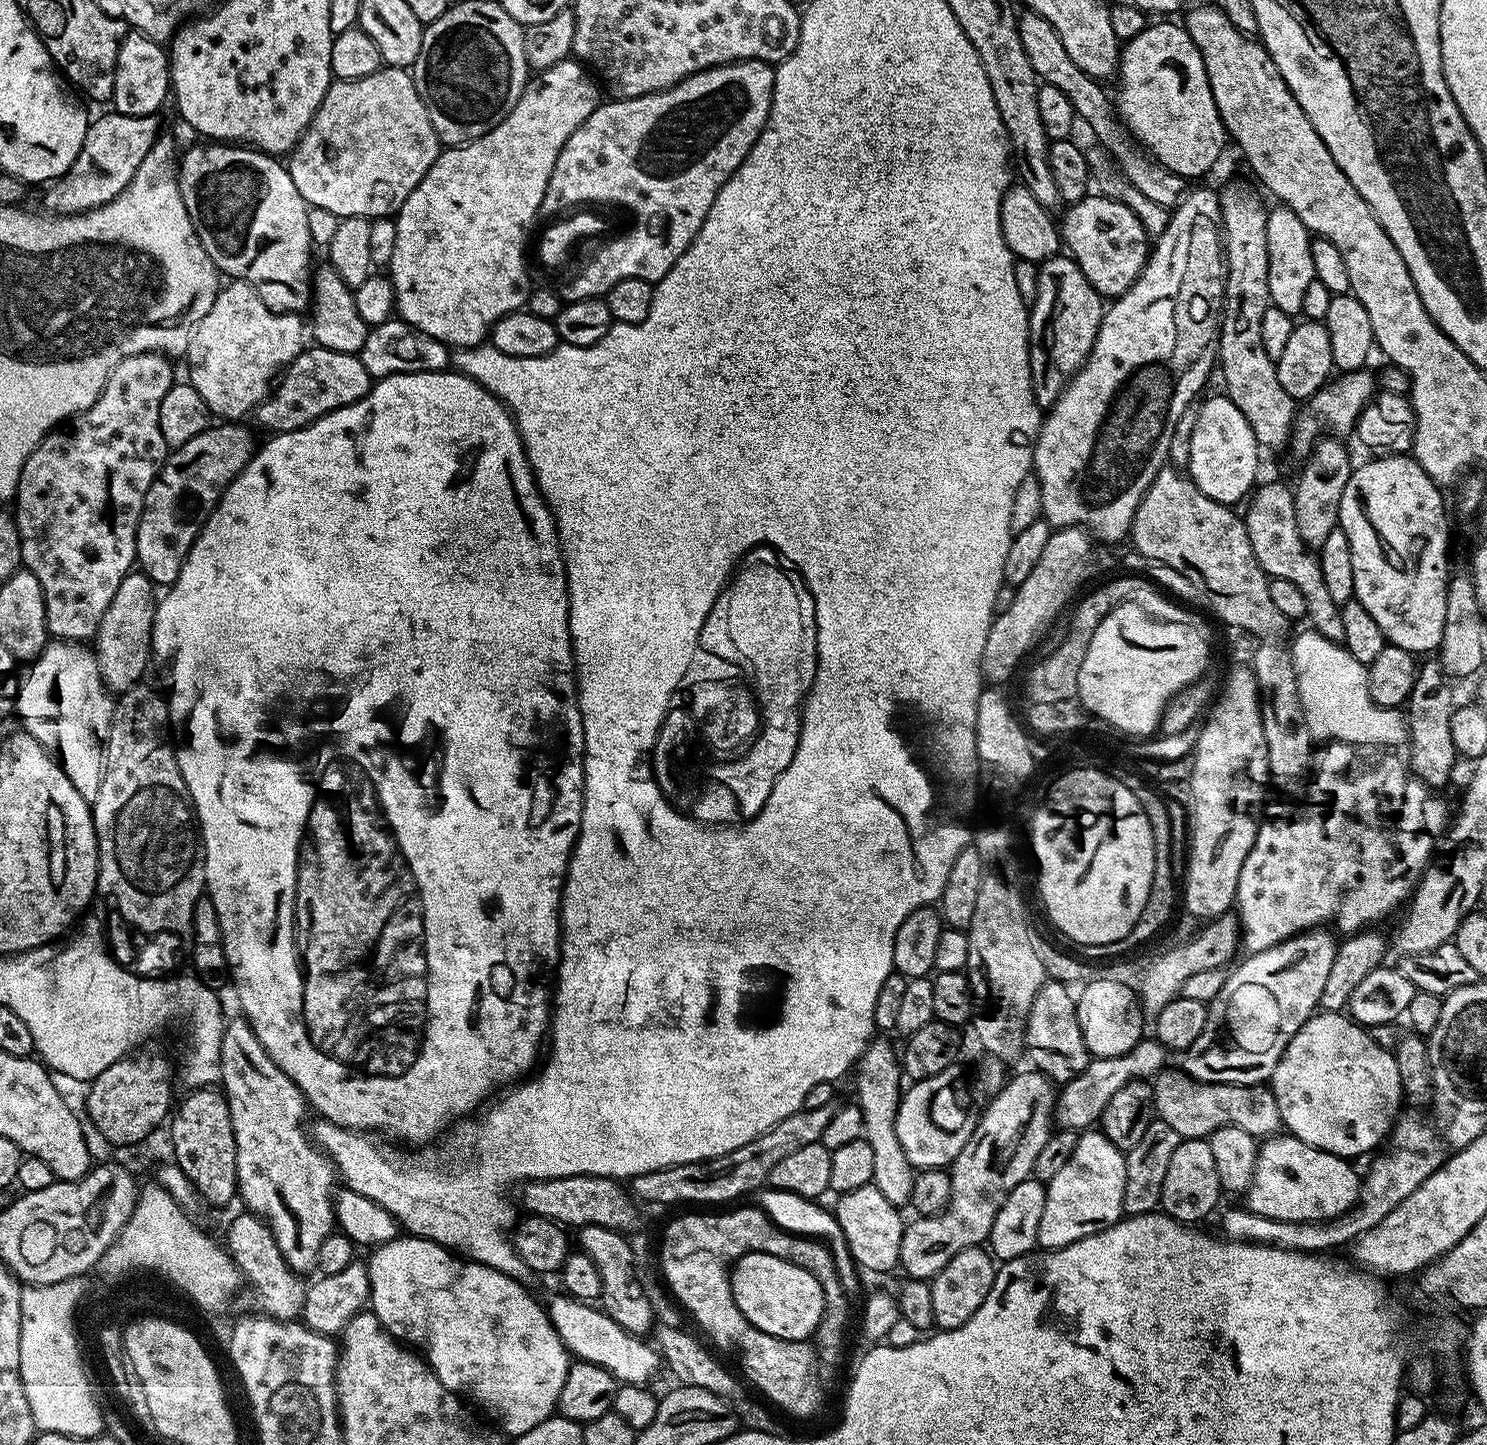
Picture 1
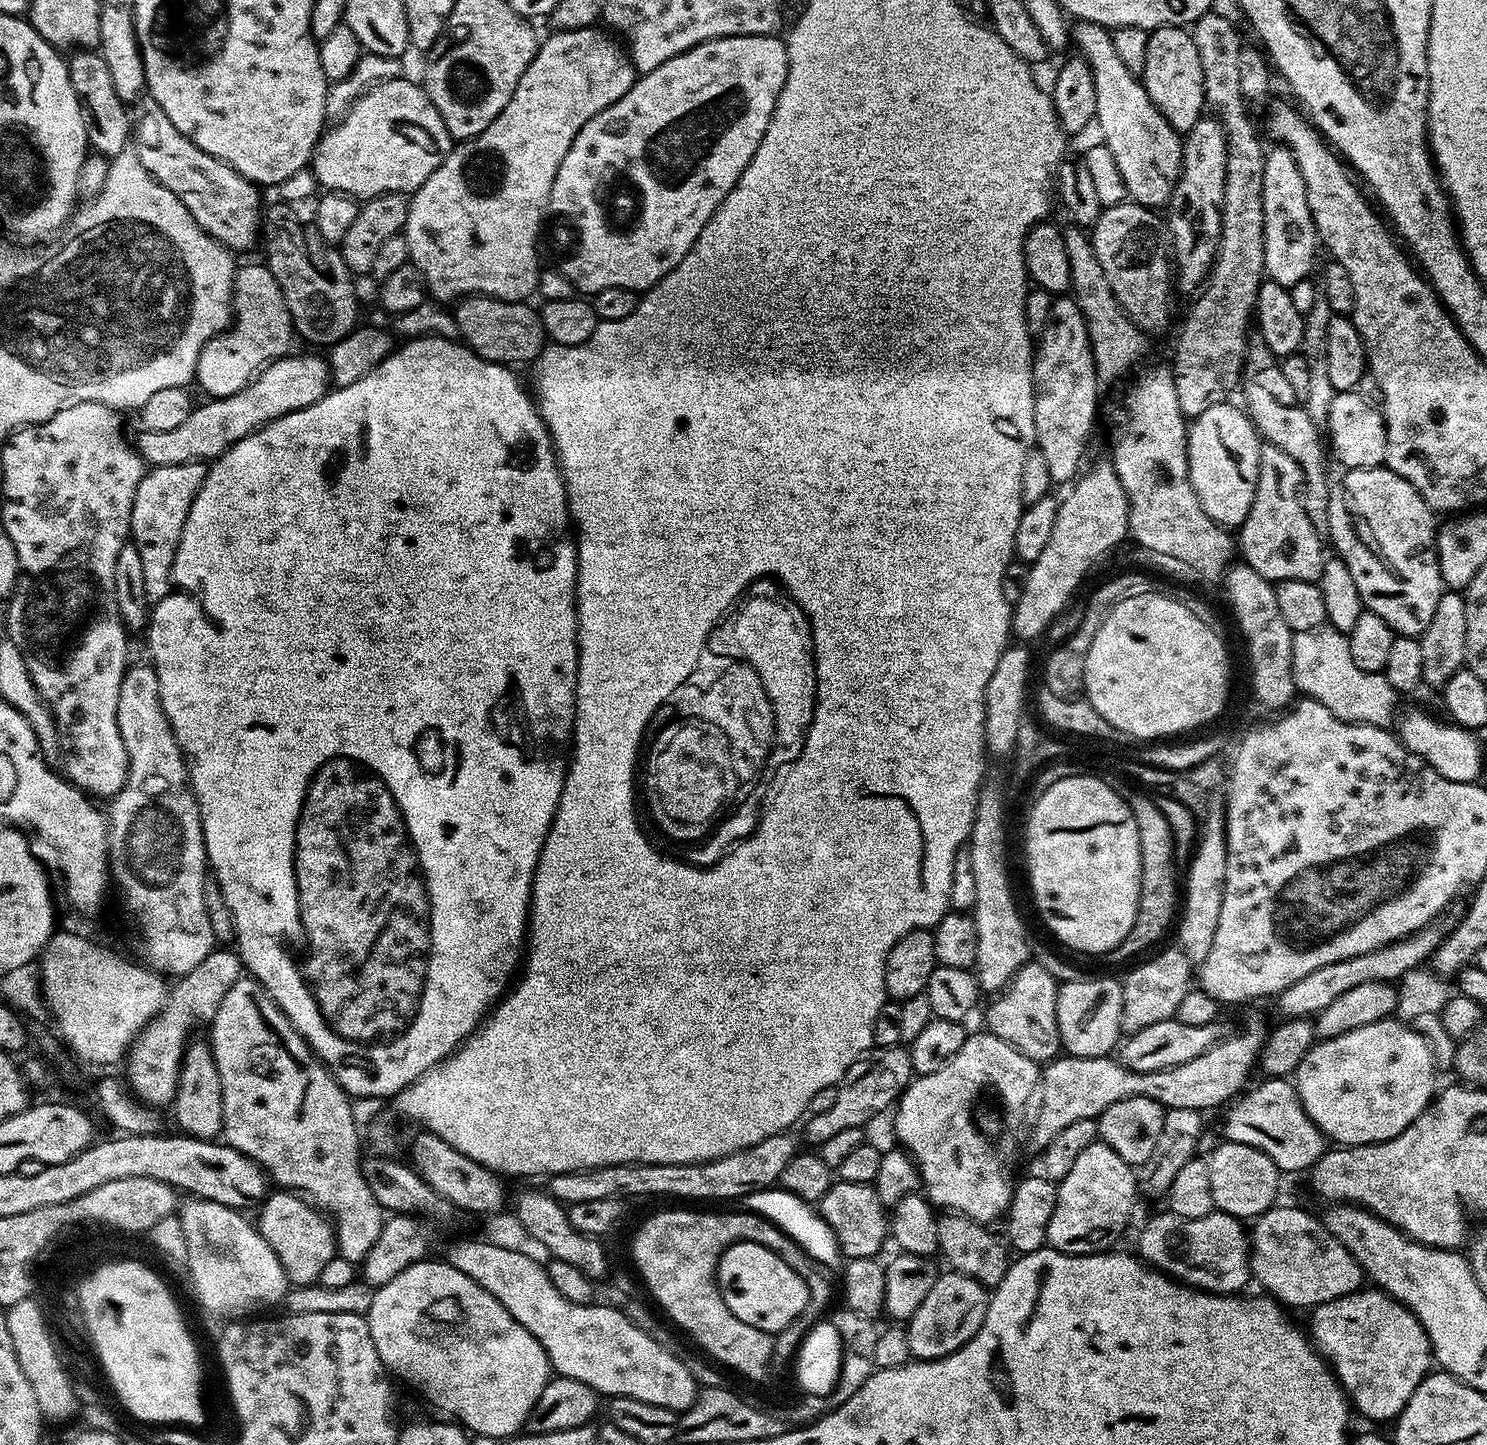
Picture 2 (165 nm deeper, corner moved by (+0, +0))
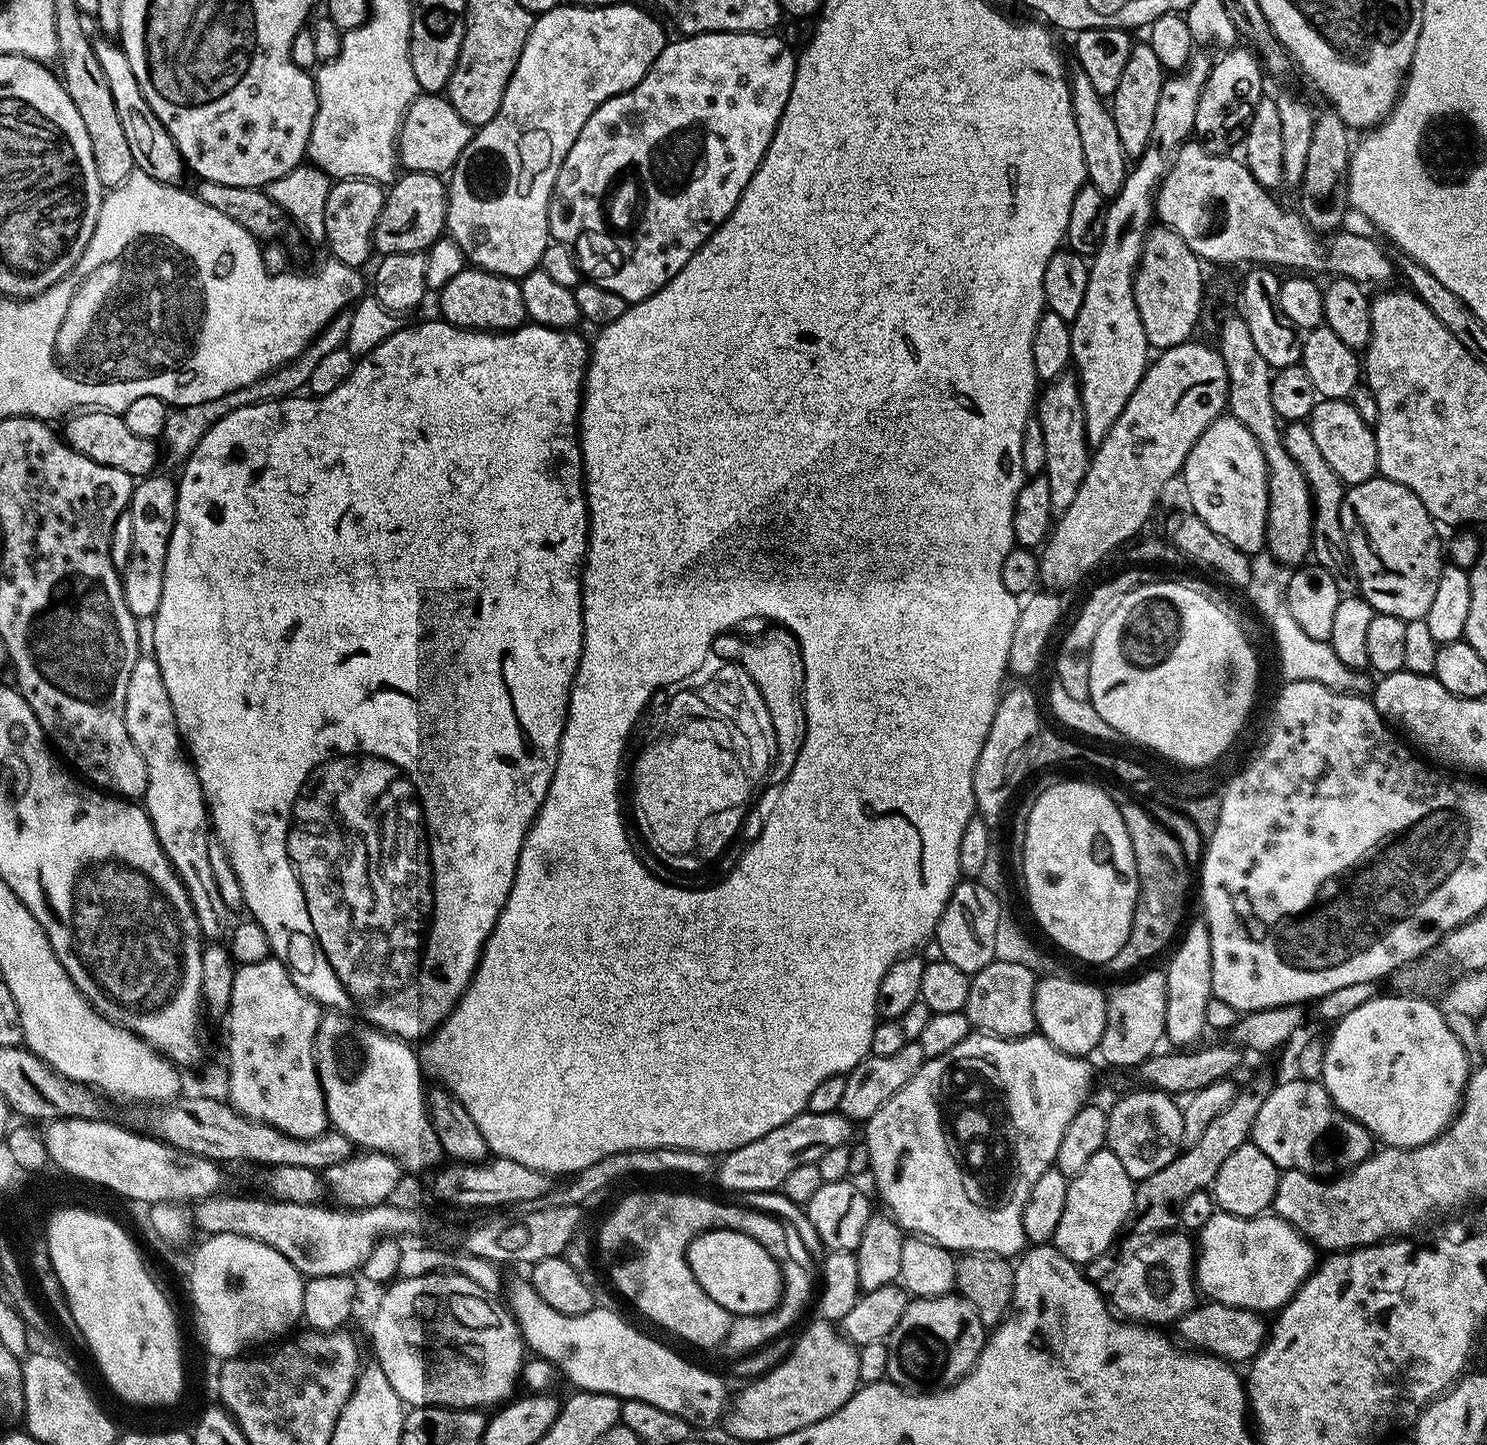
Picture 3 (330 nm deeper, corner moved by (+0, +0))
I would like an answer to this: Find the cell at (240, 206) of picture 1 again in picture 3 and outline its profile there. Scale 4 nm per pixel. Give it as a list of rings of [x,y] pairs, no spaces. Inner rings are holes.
[[[100,38],[93,43],[94,54],[98,56],[98,63],[102,66],[103,73],[106,74],[106,83],[110,86],[110,94],[114,97],[114,106],[118,106],[118,118],[122,121],[122,131],[126,133],[126,142],[130,146],[132,163],[139,171],[150,174],[163,184],[181,183],[186,165],[180,157],[178,146],[174,138],[158,122],[154,110],[146,102],[142,90],[138,86],[138,78],[134,78],[134,69],[130,66],[130,58],[126,58],[123,48],[112,38]]]

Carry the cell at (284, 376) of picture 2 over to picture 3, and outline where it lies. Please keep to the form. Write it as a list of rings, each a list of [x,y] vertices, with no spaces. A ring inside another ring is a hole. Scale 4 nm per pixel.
[[[80,410],[69,415],[63,424],[64,440],[74,450],[78,450],[78,454],[86,454],[86,458],[102,462],[102,466],[114,466],[114,470],[122,470],[133,478],[143,478],[155,469],[152,467],[156,464],[157,441],[138,438],[138,434],[131,433],[126,427],[123,415],[119,412]]]

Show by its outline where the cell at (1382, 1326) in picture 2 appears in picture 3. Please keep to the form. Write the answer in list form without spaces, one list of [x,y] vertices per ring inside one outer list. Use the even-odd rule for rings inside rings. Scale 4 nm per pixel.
[[[1200,1302],[1195,1308],[1191,1308],[1185,1316],[1175,1321],[1175,1335],[1189,1349],[1207,1352],[1209,1356],[1219,1356],[1221,1360],[1227,1360],[1233,1366],[1240,1366],[1240,1363],[1251,1362],[1264,1341],[1268,1339],[1269,1325],[1264,1324],[1265,1317],[1258,1312],[1251,1312],[1238,1306],[1226,1306],[1215,1302]]]

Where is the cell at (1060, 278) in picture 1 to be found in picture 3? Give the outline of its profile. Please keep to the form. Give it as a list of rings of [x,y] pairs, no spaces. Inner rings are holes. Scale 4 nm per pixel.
[[[1065,374],[1045,383],[1039,393],[1034,416],[1042,426],[1042,438],[1046,438],[1046,466],[1042,474],[1050,482],[1050,506],[1053,517],[1058,518],[1063,512],[1070,510],[1070,502],[1074,502],[1074,497],[1078,495],[1078,486],[1082,486],[1082,478],[1086,478],[1090,459],[1090,445],[1084,425],[1084,407],[1077,377]]]

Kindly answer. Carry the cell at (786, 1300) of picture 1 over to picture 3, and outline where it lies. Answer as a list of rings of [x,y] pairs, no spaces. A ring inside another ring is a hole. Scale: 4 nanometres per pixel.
[[[714,1228],[692,1237],[686,1253],[688,1265],[702,1290],[733,1317],[757,1316],[776,1308],[784,1292],[780,1267],[759,1242],[741,1232]]]

